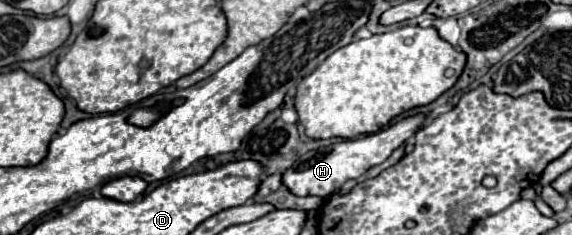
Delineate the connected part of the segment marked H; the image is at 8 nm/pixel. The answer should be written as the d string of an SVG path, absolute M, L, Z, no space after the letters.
M413 115L407 117L395 125L389 125L373 135L365 135L361 139L349 139L349 141L339 141L327 147L321 147L319 151L309 151L303 155L303 161L295 167L289 167L283 173L283 185L299 197L305 195L317 195L321 199L329 197L331 193L335 193L337 189L341 189L341 185L349 179L359 179L369 167L383 163L397 147L403 145L403 141L407 141L409 137L415 135L415 131L423 125L425 115Z

